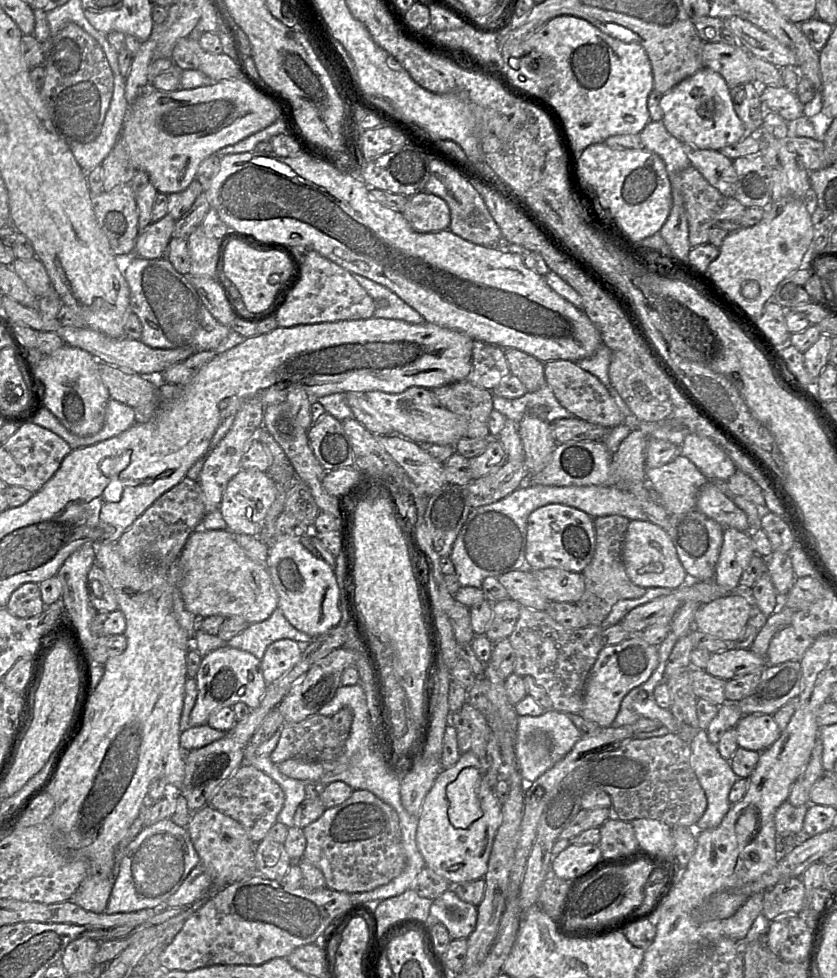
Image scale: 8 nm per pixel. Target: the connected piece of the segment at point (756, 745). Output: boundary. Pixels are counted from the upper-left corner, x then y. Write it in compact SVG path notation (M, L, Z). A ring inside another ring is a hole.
M743 715L734 727L738 747L762 752L770 747L781 732L773 715Z

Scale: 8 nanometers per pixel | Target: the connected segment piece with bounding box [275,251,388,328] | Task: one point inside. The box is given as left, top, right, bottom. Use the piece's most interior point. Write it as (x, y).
(326, 292)

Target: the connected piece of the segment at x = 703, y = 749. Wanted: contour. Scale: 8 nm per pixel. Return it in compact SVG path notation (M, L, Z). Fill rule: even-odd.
M699 729L694 739L690 742L690 764L705 792L707 807L702 817L694 826L696 831L715 828L720 825L732 804L729 802L729 792L734 783L739 779L733 772L729 760L723 758L716 745L708 739L707 731Z

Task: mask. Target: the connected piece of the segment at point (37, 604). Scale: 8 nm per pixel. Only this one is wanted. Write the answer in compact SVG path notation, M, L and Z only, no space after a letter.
M27 582L11 594L6 608L20 618L31 618L45 609L39 583Z

